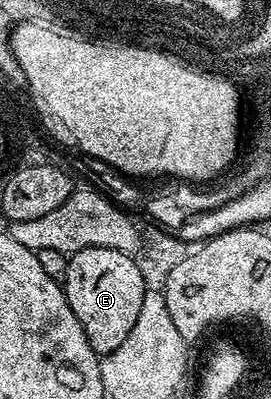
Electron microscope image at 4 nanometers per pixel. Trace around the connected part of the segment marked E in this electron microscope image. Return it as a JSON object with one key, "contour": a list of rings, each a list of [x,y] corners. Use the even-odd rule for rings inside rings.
{"contour":[[[82,248],[69,257],[62,285],[66,300],[70,308],[74,308],[74,316],[78,316],[86,332],[86,340],[90,340],[90,348],[94,348],[97,356],[114,352],[114,348],[119,348],[122,340],[130,336],[130,328],[134,328],[134,323],[138,320],[138,312],[142,312],[145,291],[142,275],[133,255],[123,254],[114,248]]]}

